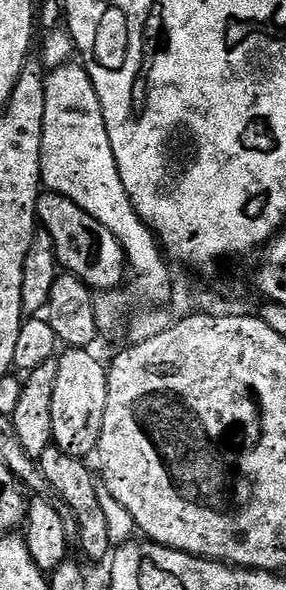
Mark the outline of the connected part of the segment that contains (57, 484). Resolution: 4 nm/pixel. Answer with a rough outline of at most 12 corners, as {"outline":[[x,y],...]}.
{"outline":[[54,446],[37,459],[91,560],[112,555],[100,485],[86,459]]}

